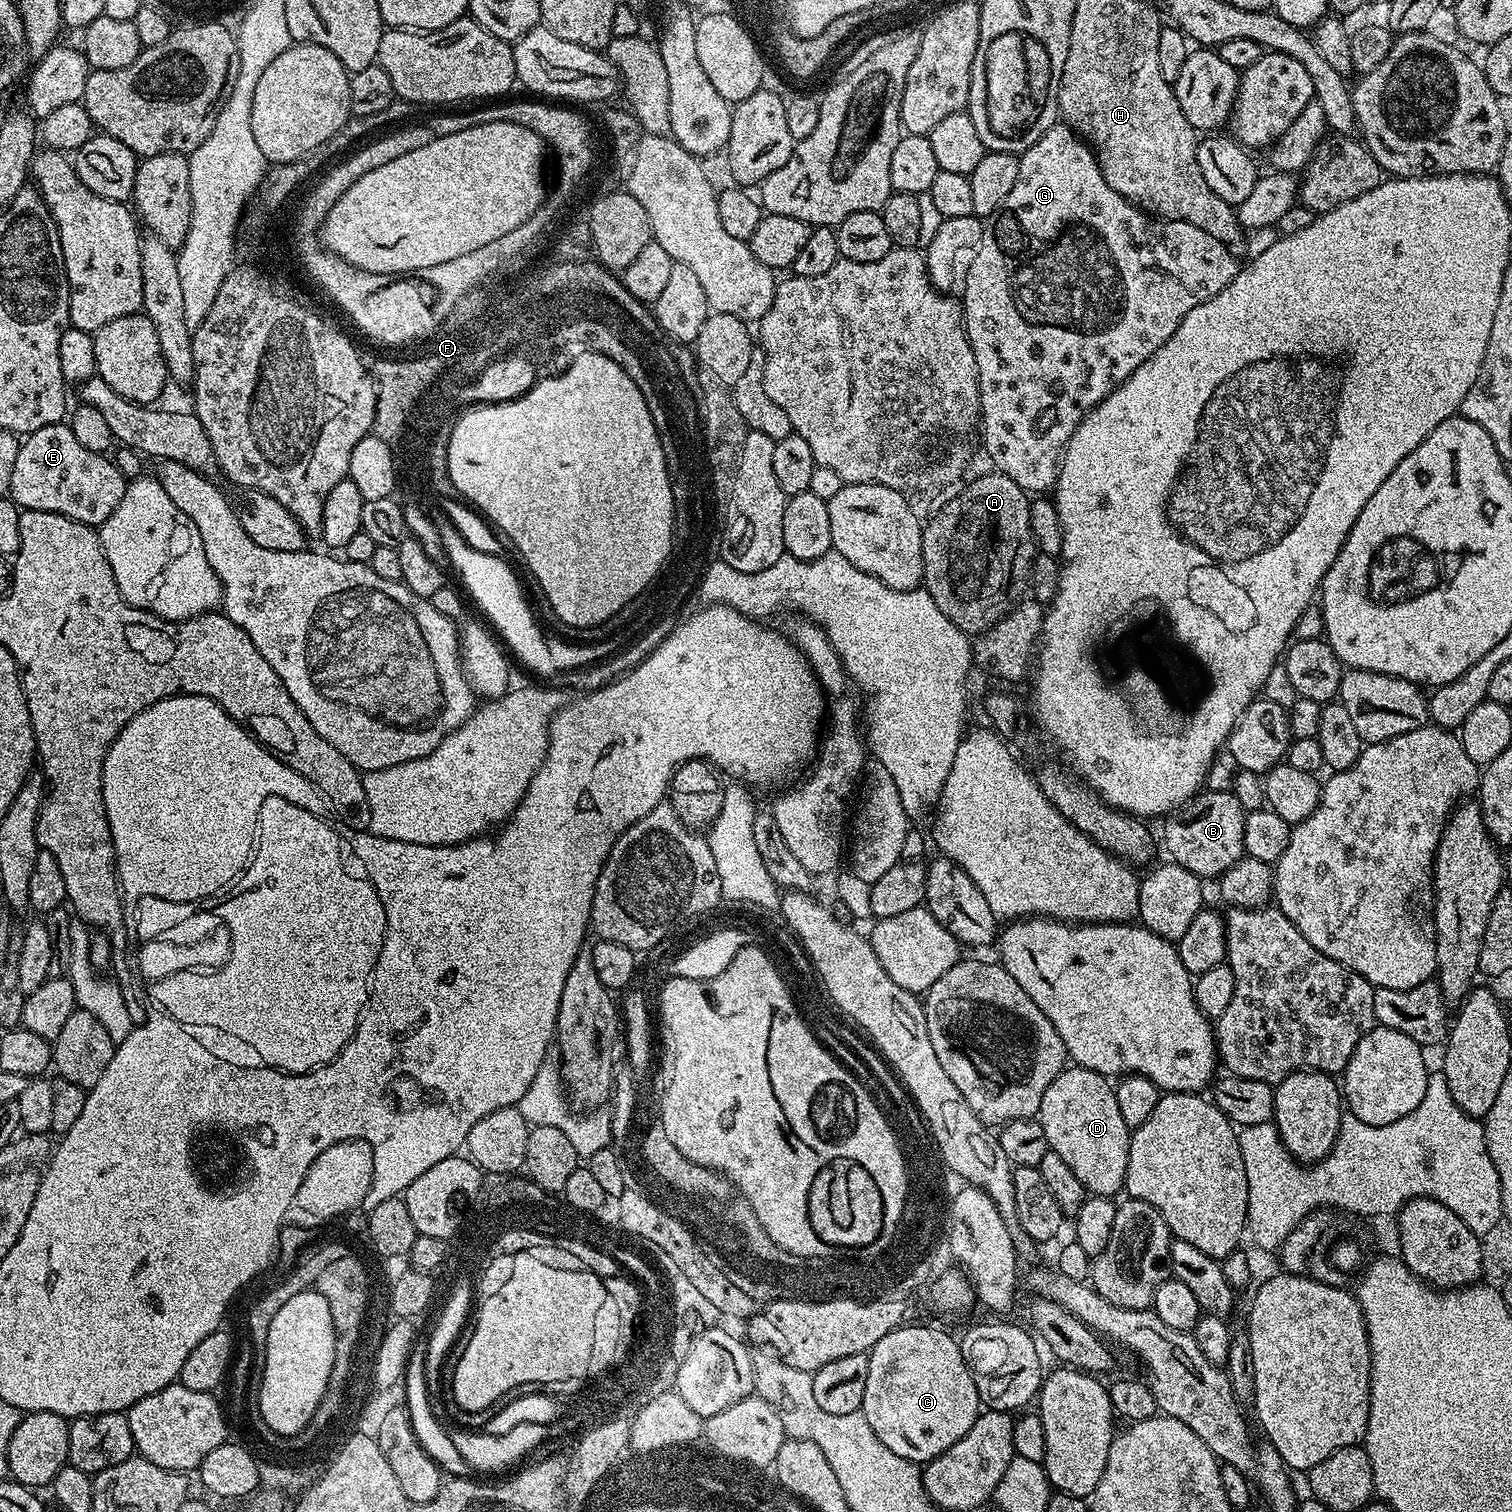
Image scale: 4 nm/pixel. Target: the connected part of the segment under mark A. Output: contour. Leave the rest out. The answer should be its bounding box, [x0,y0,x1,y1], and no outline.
[922,470,1034,634]

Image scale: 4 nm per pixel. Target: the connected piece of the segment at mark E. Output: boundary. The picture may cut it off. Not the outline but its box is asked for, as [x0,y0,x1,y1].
[10,422,126,526]

